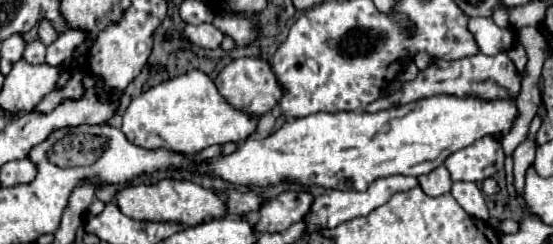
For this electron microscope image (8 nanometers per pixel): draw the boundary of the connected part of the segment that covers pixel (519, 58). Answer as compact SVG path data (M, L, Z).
M517 43L517 47L513 47L513 51L507 51L507 55L509 55L509 59L515 63L517 71L519 71L519 73L525 73L525 65L527 65L527 53L525 53L523 45L521 45L521 43Z

